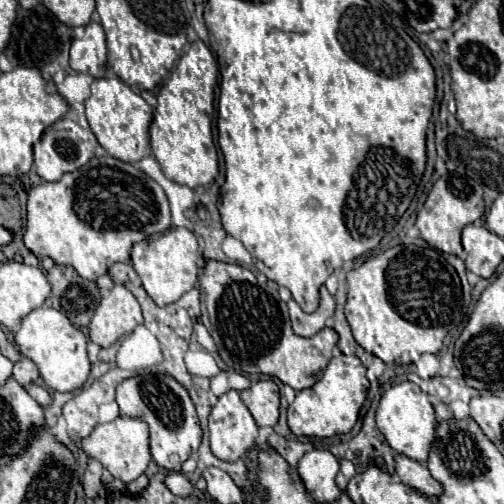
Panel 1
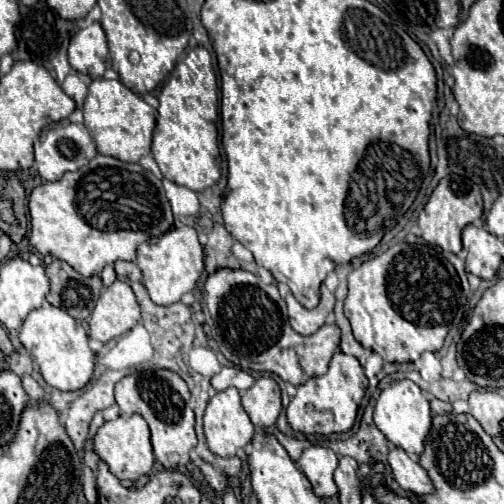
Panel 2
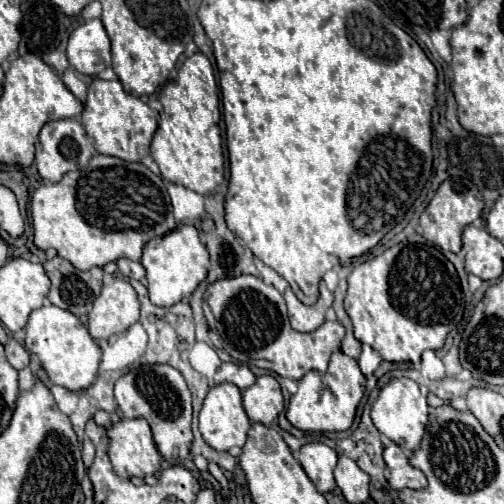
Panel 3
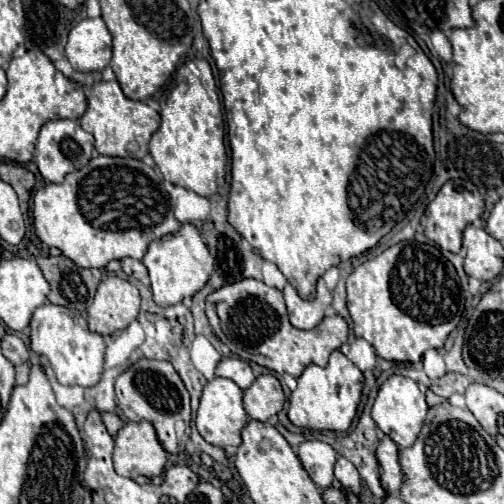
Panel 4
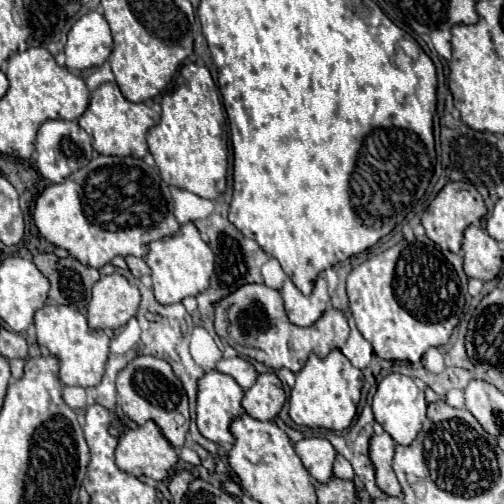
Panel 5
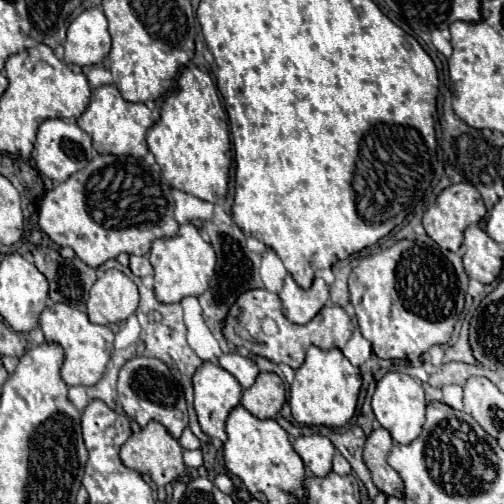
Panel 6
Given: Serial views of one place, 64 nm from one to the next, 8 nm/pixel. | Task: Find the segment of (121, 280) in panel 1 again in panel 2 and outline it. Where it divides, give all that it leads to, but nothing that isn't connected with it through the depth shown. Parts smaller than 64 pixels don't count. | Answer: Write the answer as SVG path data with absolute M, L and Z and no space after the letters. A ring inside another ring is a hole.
M118 260L114 266L116 266L116 274L120 278L126 278L126 280L140 280L142 278L142 272L140 272L140 268L134 262Z

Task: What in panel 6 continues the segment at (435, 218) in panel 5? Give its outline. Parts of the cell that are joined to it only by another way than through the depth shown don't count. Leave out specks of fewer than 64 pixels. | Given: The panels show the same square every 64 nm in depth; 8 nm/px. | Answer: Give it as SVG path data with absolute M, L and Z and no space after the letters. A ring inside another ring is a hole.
M452 184L446 190L440 192L440 196L436 198L436 202L432 206L428 206L428 210L424 212L422 224L428 232L428 236L442 248L448 248L452 252L458 252L460 244L462 244L462 234L470 224L478 224L482 218L486 216L486 206L482 202L480 192L472 186L472 184Z

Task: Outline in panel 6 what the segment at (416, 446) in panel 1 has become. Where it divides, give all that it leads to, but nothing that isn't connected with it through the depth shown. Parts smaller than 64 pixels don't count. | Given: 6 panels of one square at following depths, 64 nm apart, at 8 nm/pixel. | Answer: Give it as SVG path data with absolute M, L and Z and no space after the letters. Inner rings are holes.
M388 372L376 384L376 392L372 396L372 410L374 410L374 416L380 422L380 426L384 426L390 432L394 442L410 444L422 432L424 410L426 410L424 390L412 376L402 374L402 372Z

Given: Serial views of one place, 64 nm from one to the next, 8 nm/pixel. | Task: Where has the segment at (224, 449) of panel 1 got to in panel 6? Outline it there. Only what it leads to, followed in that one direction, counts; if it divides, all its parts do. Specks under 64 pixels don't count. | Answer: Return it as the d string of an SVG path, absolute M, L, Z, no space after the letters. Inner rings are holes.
M204 362L194 372L192 384L194 384L194 408L196 408L198 422L200 422L202 430L208 436L220 438L222 442L226 442L226 418L232 412L232 408L236 408L240 404L240 396L242 396L240 382L230 372L226 372L224 368L220 368L218 364Z

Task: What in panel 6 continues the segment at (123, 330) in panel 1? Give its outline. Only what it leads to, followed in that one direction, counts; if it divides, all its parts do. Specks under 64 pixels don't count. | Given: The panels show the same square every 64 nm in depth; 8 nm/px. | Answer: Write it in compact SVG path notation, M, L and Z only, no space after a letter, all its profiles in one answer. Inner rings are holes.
M112 268L106 270L92 286L86 304L86 314L94 324L118 324L126 320L138 308L138 288L136 284Z

